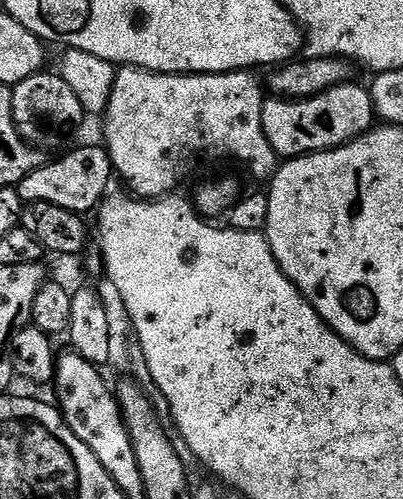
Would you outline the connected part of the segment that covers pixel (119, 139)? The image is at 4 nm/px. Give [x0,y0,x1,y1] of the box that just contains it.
[103,67,279,199]

